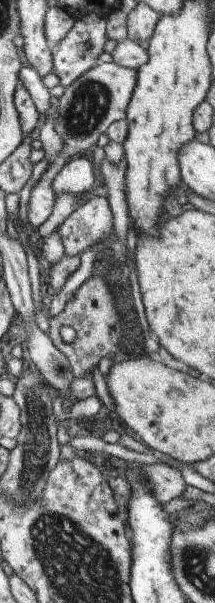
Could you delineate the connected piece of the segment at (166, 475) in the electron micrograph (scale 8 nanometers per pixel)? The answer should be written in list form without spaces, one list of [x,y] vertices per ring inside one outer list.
[[[160,463],[144,465],[141,479],[147,483],[153,497],[161,504],[181,497],[186,486],[178,470]]]

